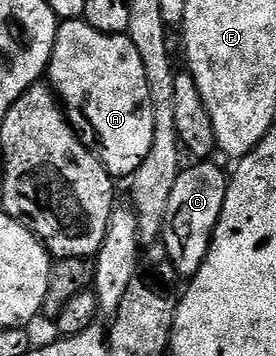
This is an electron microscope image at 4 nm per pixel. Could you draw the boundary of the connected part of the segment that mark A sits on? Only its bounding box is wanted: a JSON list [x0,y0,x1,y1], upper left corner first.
[48,19,154,179]

